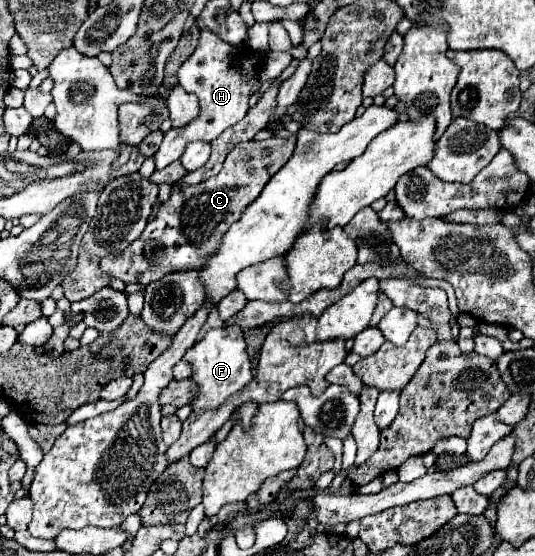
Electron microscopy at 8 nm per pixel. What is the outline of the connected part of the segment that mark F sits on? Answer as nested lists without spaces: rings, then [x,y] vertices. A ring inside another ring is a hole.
[[[236,324],[208,330],[206,336],[186,352],[184,358],[190,360],[190,364],[194,366],[192,380],[198,384],[198,394],[190,402],[194,410],[218,408],[220,404],[224,404],[226,398],[230,398],[234,392],[242,390],[252,380],[252,366],[250,366],[250,360],[246,354],[244,332]]]

